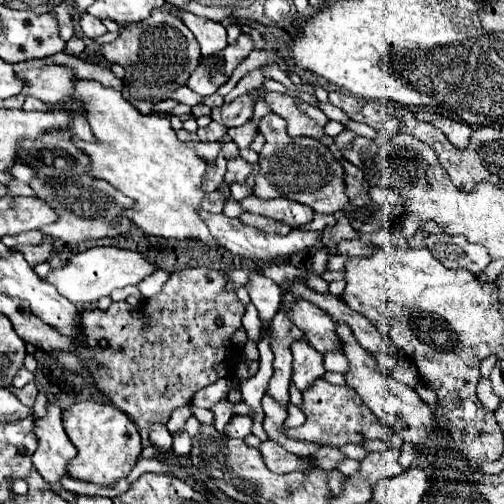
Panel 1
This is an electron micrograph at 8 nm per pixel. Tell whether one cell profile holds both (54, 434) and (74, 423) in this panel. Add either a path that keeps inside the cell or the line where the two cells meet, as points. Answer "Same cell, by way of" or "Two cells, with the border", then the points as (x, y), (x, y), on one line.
Two cells, with the border (63, 411), (62, 422), (65, 431), (71, 443), (77, 448), (77, 454), (67, 463), (67, 474)

